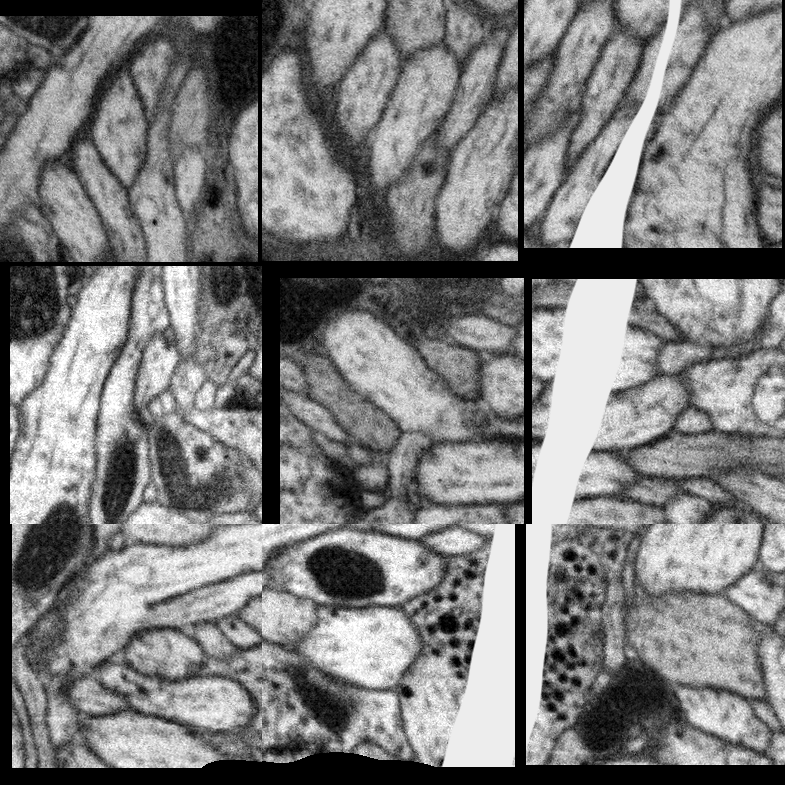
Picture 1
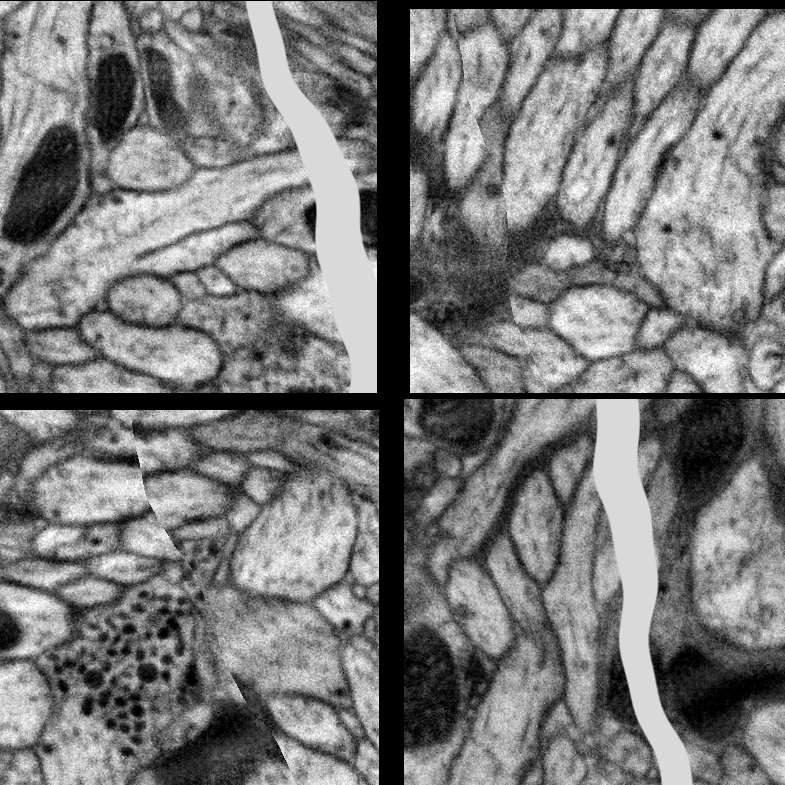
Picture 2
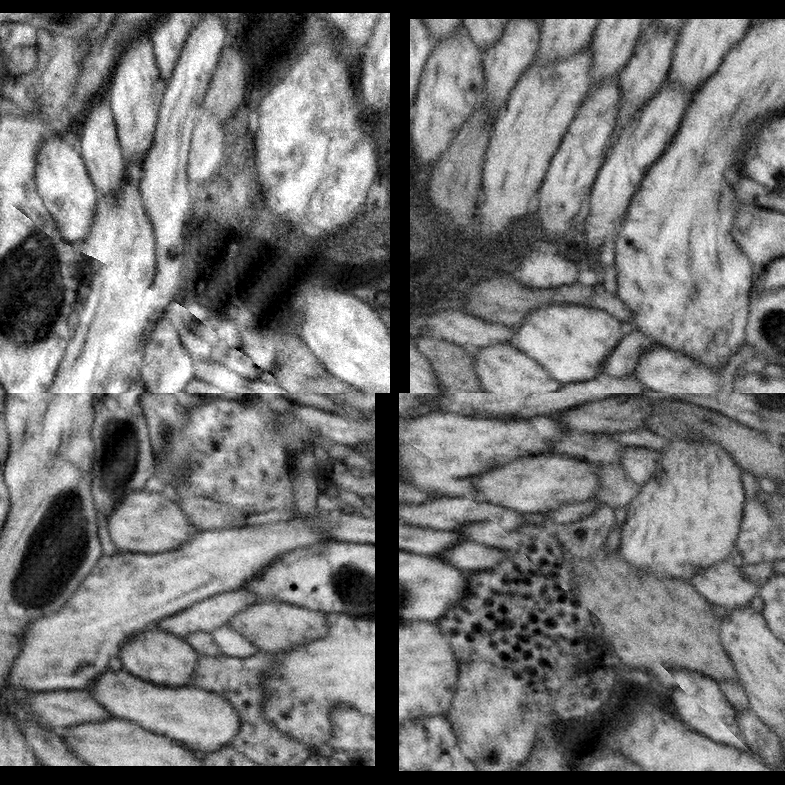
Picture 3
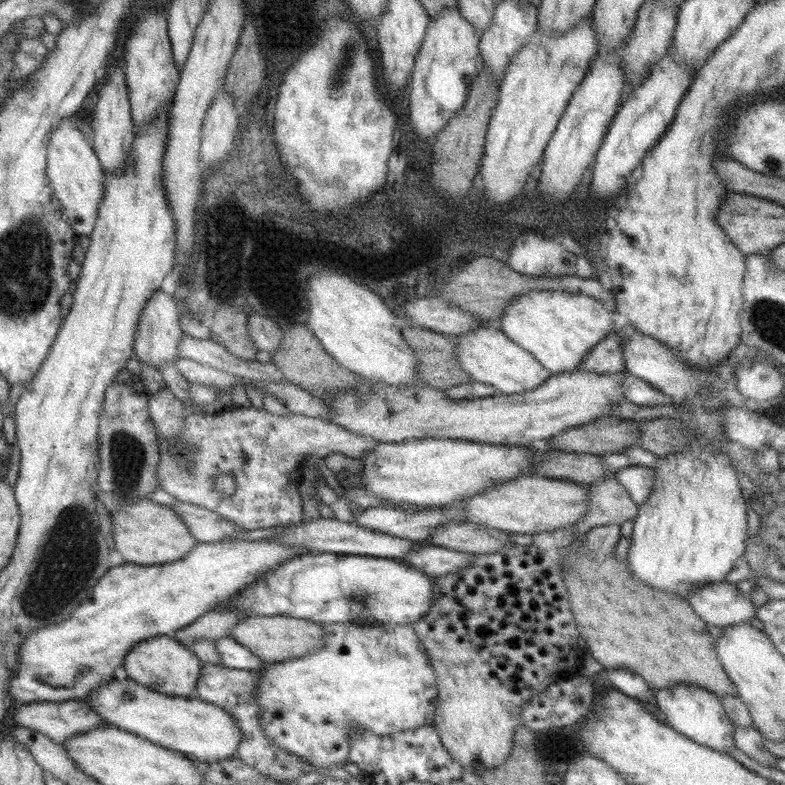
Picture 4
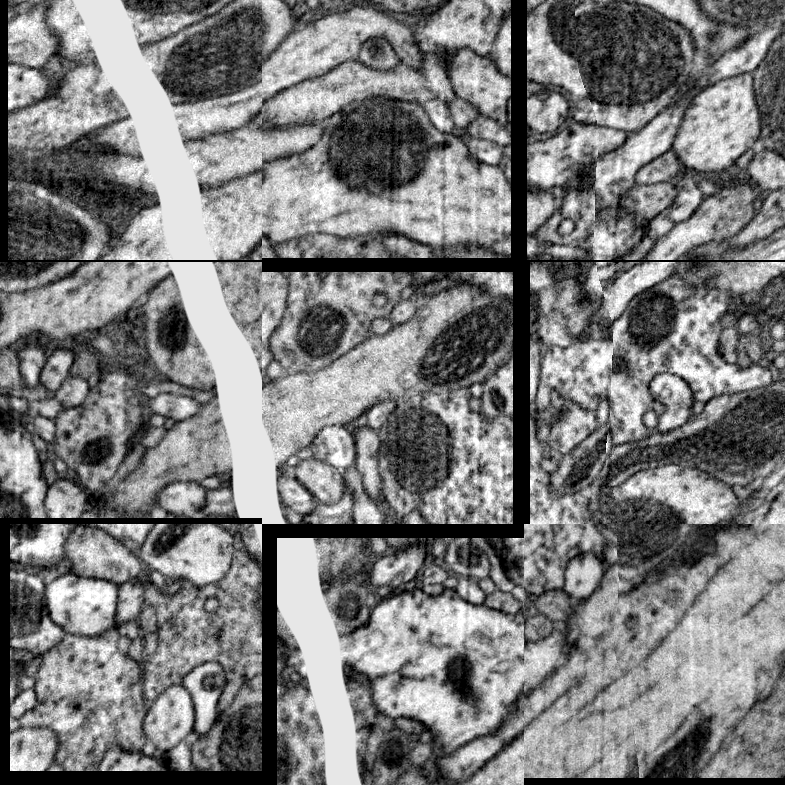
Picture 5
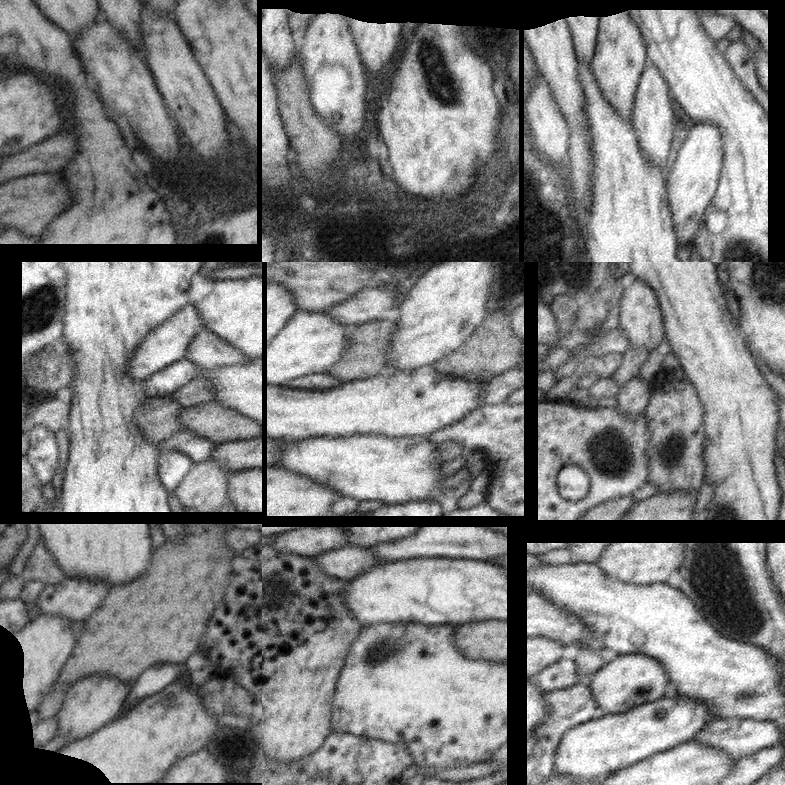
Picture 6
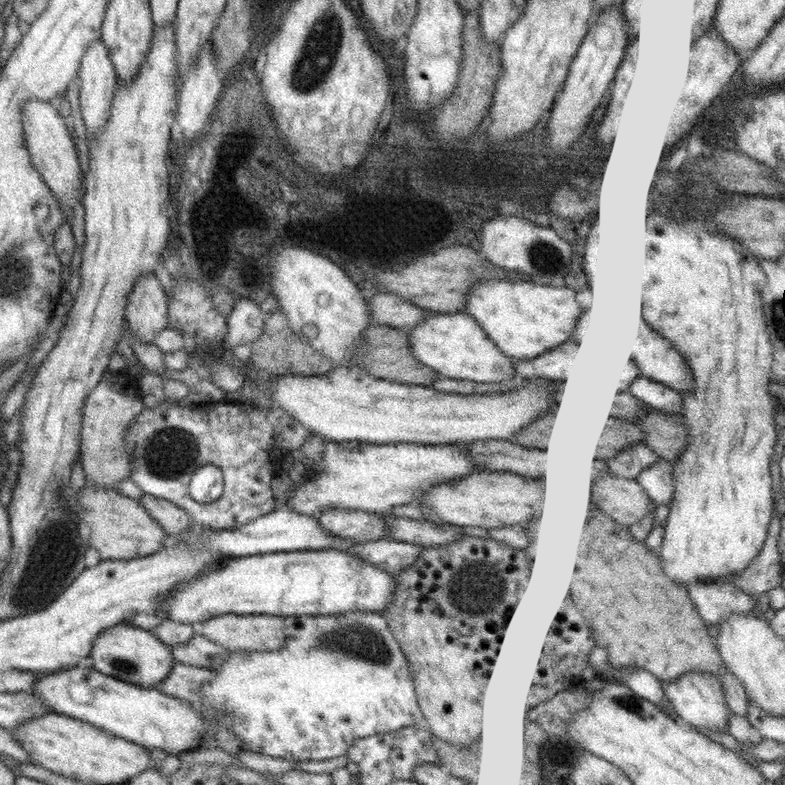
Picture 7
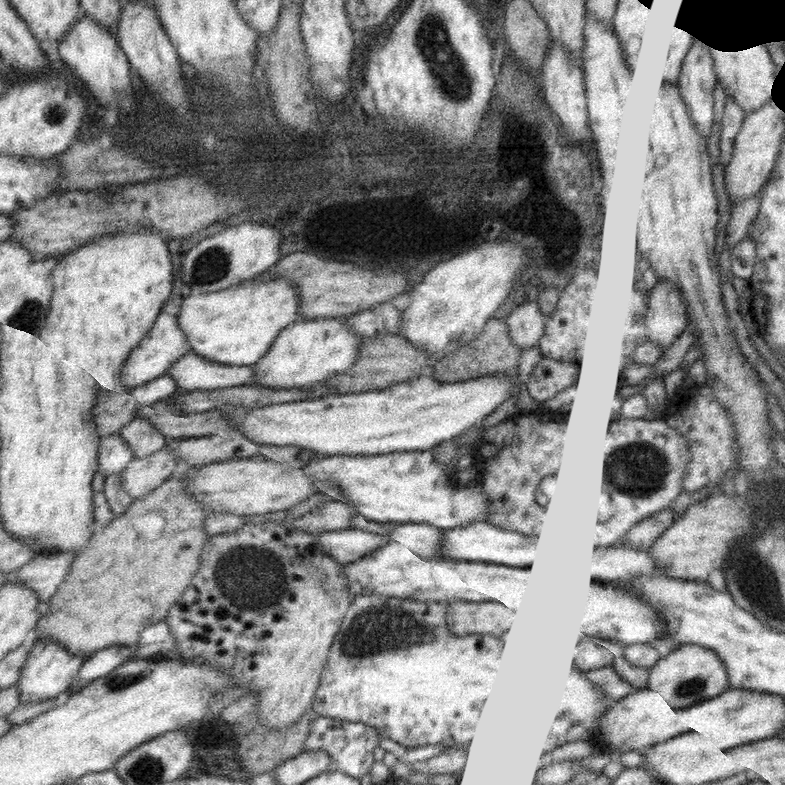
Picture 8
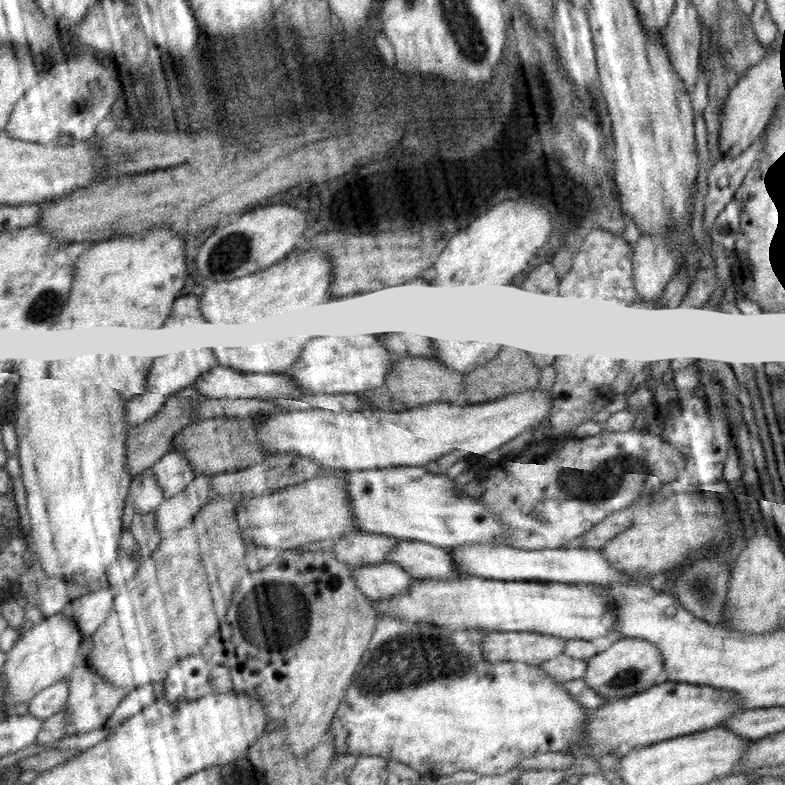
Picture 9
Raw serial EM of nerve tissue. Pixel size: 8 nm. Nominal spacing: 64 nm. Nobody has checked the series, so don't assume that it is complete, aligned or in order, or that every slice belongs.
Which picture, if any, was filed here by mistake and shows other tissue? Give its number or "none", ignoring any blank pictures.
5

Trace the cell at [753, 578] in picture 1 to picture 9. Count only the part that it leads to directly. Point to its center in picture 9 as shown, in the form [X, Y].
[88, 612]

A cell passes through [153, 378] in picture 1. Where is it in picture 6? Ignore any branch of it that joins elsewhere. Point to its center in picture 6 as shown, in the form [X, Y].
[641, 321]

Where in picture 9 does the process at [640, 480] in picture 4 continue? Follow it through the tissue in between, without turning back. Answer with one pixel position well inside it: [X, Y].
[146, 498]

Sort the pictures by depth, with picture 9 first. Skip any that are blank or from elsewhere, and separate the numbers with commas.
9, 8, 7, 6, 4, 3, 2, 1

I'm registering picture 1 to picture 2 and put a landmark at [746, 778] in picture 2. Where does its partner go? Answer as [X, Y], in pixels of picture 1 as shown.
[320, 379]

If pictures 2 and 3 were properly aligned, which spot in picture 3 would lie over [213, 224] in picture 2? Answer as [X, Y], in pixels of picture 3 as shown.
[231, 586]

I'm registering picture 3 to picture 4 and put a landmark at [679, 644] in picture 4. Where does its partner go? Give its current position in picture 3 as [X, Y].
[675, 622]

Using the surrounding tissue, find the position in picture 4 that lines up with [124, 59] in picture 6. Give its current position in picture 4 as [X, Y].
[654, 78]

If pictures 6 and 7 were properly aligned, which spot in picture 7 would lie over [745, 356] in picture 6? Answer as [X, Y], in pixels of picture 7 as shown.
[47, 359]

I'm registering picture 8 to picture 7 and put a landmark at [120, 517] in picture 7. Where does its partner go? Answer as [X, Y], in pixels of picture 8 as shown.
[686, 535]

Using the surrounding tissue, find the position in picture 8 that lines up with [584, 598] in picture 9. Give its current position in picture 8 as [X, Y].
[644, 599]

